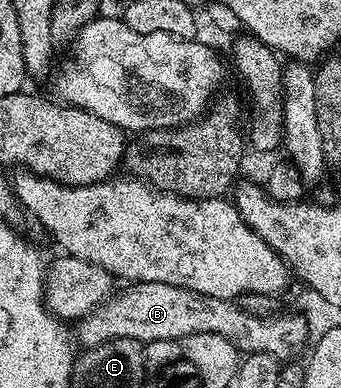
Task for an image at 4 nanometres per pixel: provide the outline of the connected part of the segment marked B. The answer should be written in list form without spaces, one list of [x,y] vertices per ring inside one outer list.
[[[134,282],[124,288],[126,290],[118,289],[103,305],[96,306],[85,318],[76,323],[75,338],[82,347],[98,346],[107,340],[115,340],[116,338],[130,338],[136,342],[148,344],[171,338],[189,340],[194,335],[201,333],[217,333],[223,335],[231,344],[236,346],[242,355],[269,353],[278,360],[293,360],[298,357],[297,353],[304,348],[305,341],[307,341],[307,346],[311,338],[308,324],[297,312],[291,312],[291,314],[280,312],[273,317],[260,318],[245,311],[236,301],[207,296],[182,286],[159,284],[158,282]]]

